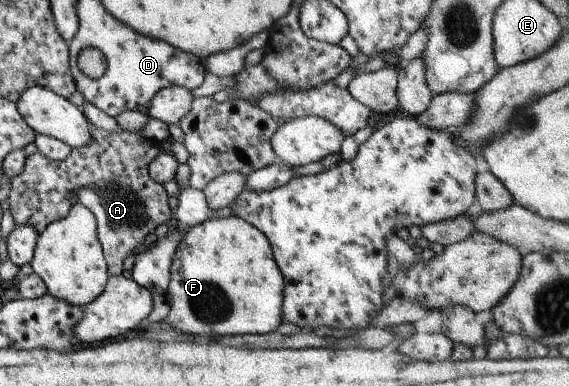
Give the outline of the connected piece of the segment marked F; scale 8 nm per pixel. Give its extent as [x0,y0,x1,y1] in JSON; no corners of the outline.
[163,215,283,337]

